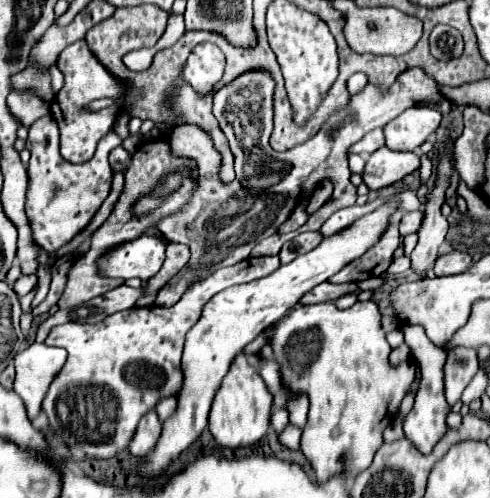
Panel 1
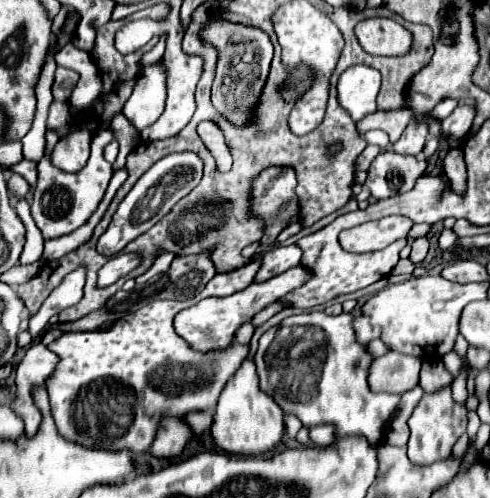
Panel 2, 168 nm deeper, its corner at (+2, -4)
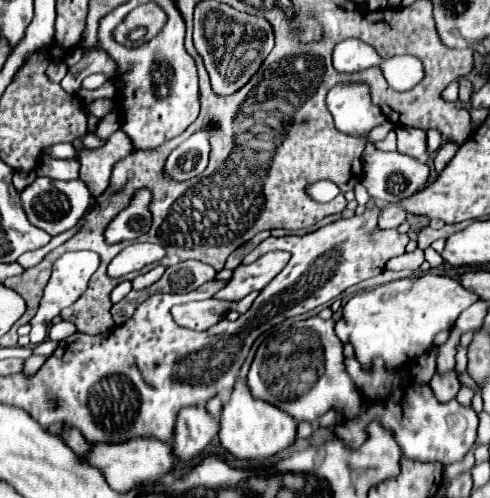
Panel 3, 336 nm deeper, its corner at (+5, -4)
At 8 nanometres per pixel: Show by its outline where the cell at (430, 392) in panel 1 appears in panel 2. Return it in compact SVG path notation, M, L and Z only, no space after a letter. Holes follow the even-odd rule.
M446 387L436 393L426 393L414 407L410 419L410 441L408 441L408 459L416 465L430 465L440 459L446 459L452 453L454 443L466 431L466 407L456 403Z

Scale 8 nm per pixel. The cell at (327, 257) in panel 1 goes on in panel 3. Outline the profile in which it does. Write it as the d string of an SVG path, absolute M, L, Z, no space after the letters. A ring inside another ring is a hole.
M203 299L203 301L191 301L185 305L175 305L171 309L171 315L177 325L203 331L209 329L211 325L219 323L223 319L225 309L233 307L231 303L219 301L219 299Z

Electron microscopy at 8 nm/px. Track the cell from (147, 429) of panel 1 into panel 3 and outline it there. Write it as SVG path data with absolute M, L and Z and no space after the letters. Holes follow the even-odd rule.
M203 405L185 407L175 425L173 451L179 459L191 461L195 459L219 433L219 423L207 413Z

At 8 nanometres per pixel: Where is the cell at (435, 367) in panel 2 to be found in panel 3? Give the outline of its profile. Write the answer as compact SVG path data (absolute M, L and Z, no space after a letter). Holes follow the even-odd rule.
M451 371L451 373L445 373L445 375L435 373L433 379L429 381L429 387L433 389L433 393L439 401L451 401L451 399L455 399L461 383L457 379L457 373Z

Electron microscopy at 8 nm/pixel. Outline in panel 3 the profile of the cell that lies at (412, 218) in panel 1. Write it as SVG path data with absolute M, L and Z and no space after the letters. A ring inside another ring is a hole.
M381 203L379 205L379 227L381 229L397 229L405 221L405 211L399 205L391 203Z

